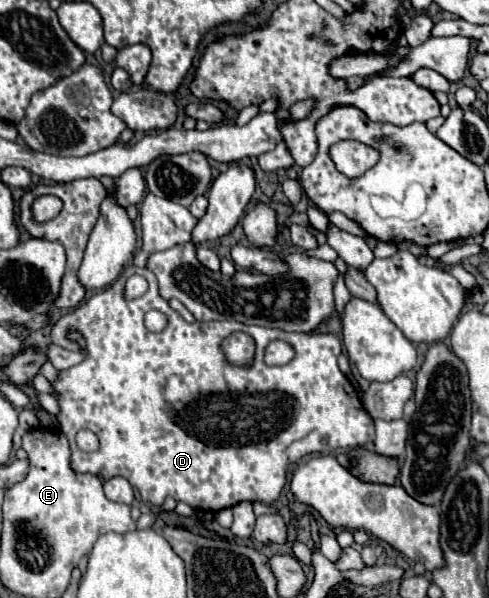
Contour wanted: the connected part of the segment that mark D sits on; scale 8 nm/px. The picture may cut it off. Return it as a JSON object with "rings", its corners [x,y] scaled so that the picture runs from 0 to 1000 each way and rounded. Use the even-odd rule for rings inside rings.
{"rings":[[[260,445],[256,455],[215,485],[190,492],[174,508],[157,512],[153,522],[141,522],[133,528],[125,528],[108,552],[104,552],[104,572],[137,582],[137,585],[166,585],[174,592],[174,602],[141,619],[121,619],[117,625],[117,635],[104,639],[108,645],[108,659],[112,659],[112,669],[121,676],[121,692],[117,692],[117,706],[125,709],[125,722],[137,729],[141,742],[145,742],[145,783],[153,789],[178,789],[178,793],[194,793],[211,803],[223,803],[231,796],[252,796],[268,806],[272,816],[284,819],[292,839],[309,839],[317,846],[329,846],[337,839],[342,829],[358,833],[362,839],[378,839],[387,843],[395,853],[407,853],[407,856],[448,856],[456,849],[476,849],[481,843],[505,836],[505,839],[538,839],[538,843],[554,843],[558,836],[566,836],[566,829],[575,826],[575,816],[583,813],[583,796],[587,796],[587,779],[607,773],[616,763],[628,763],[632,756],[644,759],[677,759],[685,756],[689,749],[726,749],[726,746],[742,746],[751,739],[763,739],[767,732],[767,712],[763,712],[763,699],[751,692],[751,686],[742,682],[726,649],[718,645],[718,639],[710,635],[710,629],[693,619],[689,612],[689,595],[697,592],[697,565],[681,555],[640,555],[640,559],[595,559],[595,555],[579,555],[579,552],[562,552],[562,548],[534,548],[534,545],[501,545],[493,538],[378,538],[370,532],[366,522],[358,522],[342,502],[333,502],[325,495],[325,485],[321,485],[321,465],[313,455],[305,455],[301,448],[280,448],[280,445]],[[272,458],[288,458],[301,465],[305,472],[305,485],[284,495],[284,498],[272,498],[272,502],[260,502],[252,495],[252,485],[256,485],[256,472],[264,462]],[[313,515],[333,515],[333,522],[342,525],[346,532],[346,542],[342,548],[329,555],[329,559],[313,559],[305,555],[297,545],[292,545],[292,528],[301,518],[313,518]],[[141,548],[157,548],[170,562],[174,562],[174,582],[166,585],[166,579],[157,575],[145,575],[137,565],[133,565],[133,555]],[[481,552],[493,552],[501,559],[509,559],[517,569],[521,569],[521,612],[476,612],[464,605],[460,592],[456,592],[456,582],[452,582],[452,572]],[[554,569],[587,569],[607,595],[587,609],[587,612],[546,612],[538,605],[538,585],[542,579],[554,572]],[[391,672],[419,672],[419,682],[407,682],[407,686],[395,686],[391,696],[382,692],[382,679]],[[166,716],[182,716],[186,722],[198,726],[202,732],[202,753],[198,756],[166,756],[153,742],[153,726],[166,719]]]}

